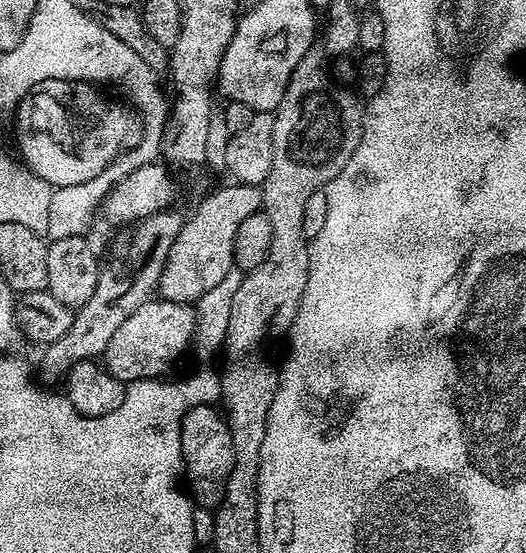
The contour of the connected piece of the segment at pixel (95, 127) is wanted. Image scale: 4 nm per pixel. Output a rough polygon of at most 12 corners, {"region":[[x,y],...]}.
{"region":[[91,83],[16,107],[16,147],[53,189],[98,176],[128,139]]}

